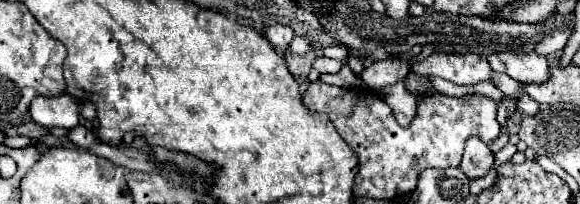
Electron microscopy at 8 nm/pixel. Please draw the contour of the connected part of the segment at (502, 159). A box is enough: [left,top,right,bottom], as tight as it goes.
[495,144,517,170]

